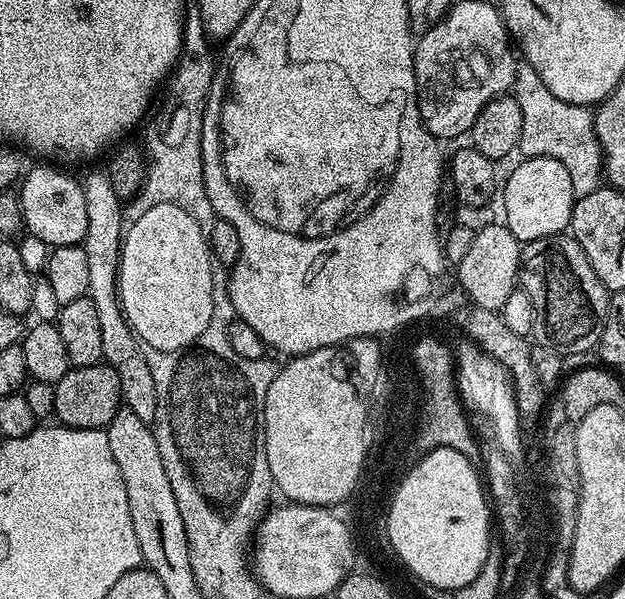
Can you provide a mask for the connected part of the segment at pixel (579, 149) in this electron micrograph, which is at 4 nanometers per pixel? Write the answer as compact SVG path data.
M526 63L516 67L513 95L521 106L521 139L518 152L524 158L548 157L562 163L569 171L576 198L600 188L603 177L603 152L595 138L595 115L586 105L565 103L541 83L541 75Z

